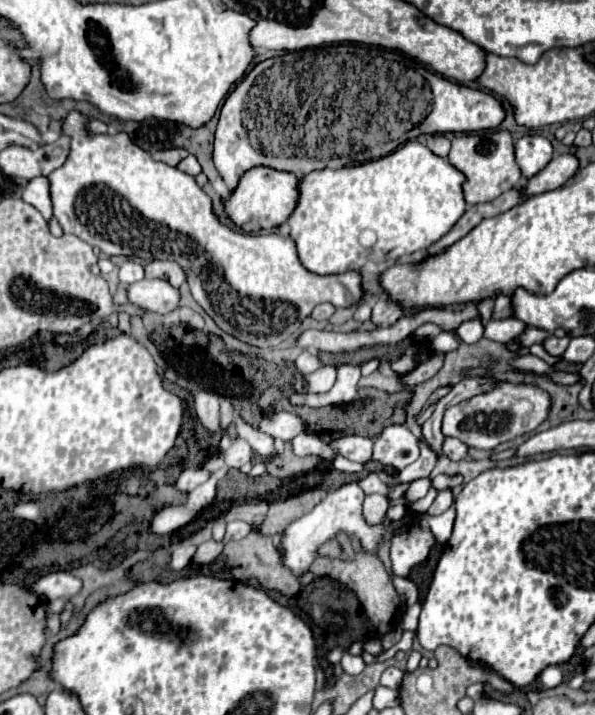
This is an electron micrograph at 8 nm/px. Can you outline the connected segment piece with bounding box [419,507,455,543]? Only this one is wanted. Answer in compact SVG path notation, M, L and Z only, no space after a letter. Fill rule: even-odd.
M449 507L443 515L437 515L437 517L427 515L427 513L419 515L419 523L423 527L429 527L439 543L449 541L451 533L453 533L453 521L455 521L455 509L453 507Z

